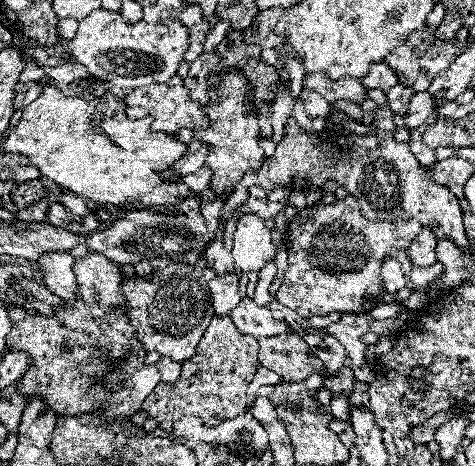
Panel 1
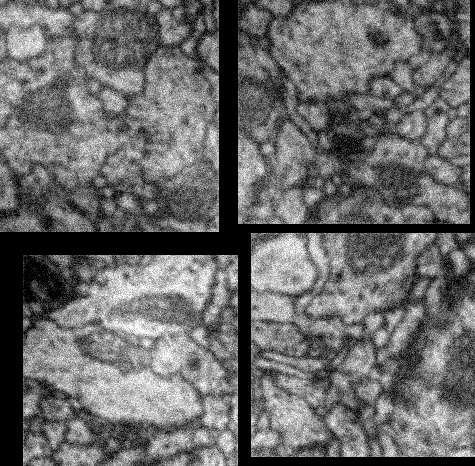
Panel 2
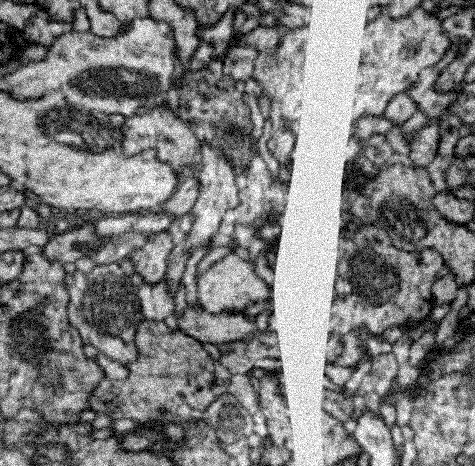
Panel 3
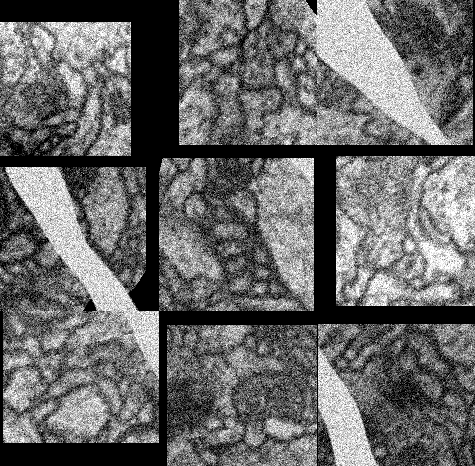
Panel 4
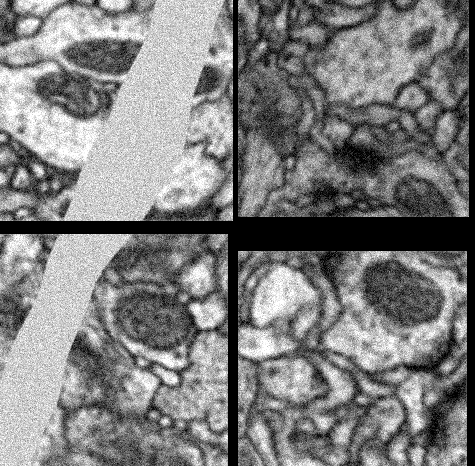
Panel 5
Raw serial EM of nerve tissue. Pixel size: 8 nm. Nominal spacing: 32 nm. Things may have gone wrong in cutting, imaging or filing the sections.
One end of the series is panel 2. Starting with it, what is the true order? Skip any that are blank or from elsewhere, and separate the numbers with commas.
2, 3, 5, 1, 4

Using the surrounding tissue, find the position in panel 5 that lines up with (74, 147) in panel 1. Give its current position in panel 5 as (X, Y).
(36, 115)

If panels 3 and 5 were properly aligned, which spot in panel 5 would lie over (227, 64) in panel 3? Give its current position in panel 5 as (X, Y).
(281, 58)

